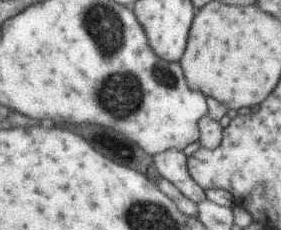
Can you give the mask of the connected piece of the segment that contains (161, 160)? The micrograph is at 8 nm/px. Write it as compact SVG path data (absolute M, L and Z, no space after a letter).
M168 149L155 154L152 160L160 176L170 180L186 198L190 198L192 202L197 204L206 199L205 190L201 185L196 184L188 172L188 159L182 151Z

